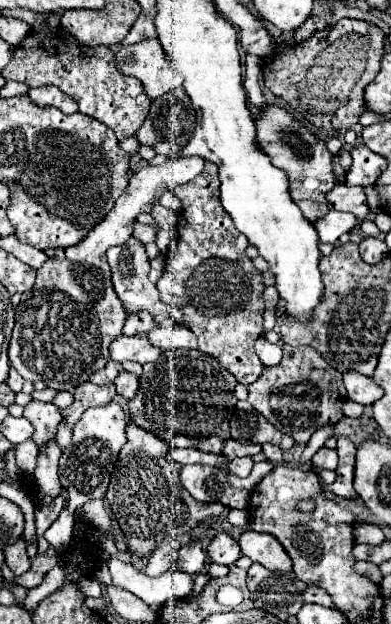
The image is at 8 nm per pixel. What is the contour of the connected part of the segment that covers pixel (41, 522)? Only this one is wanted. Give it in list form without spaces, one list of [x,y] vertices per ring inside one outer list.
[[[59,494],[48,506],[35,507],[35,525],[38,542],[38,553],[45,554],[49,548],[49,542],[44,538],[45,531],[58,518],[62,508],[65,505],[64,497]]]

